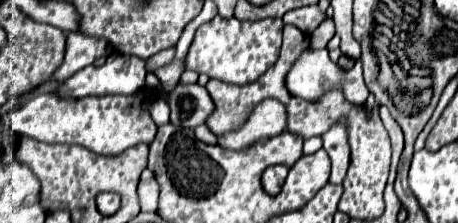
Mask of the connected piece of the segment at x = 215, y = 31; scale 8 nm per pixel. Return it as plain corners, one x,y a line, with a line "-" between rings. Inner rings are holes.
212,18
202,24
186,56
186,68
198,74
208,74
228,84
248,84
260,78
276,60
282,44
284,22
280,18
266,18
256,22
238,22
236,18

